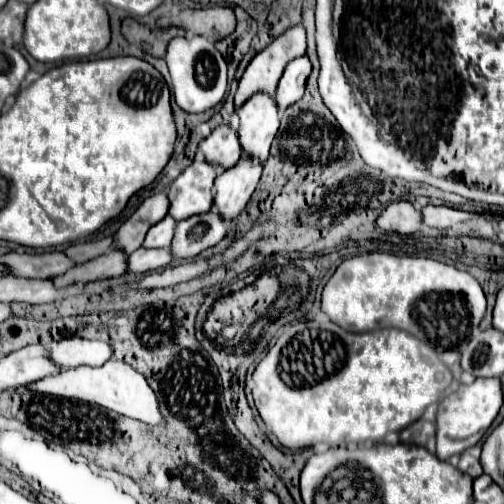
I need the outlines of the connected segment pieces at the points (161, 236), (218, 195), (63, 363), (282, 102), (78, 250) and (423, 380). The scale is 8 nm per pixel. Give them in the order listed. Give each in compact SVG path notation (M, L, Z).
M163 217L157 225L153 225L143 241L145 249L161 249L161 247L169 247L171 239L173 239L173 231L175 231L177 221L173 217Z
M245 155L233 169L227 169L217 175L213 205L225 217L225 221L235 219L245 209L247 201L251 199L251 193L259 183L261 169L261 163Z
M81 337L59 339L49 343L49 357L61 369L73 369L81 365L103 365L111 359L111 347L105 341L89 341Z
M305 55L293 59L285 67L285 73L283 73L281 81L279 81L277 95L275 95L279 111L285 111L289 105L297 103L303 97L305 81L307 81L309 73L311 73L311 63L309 63L309 59Z
M105 237L101 241L87 241L87 243L77 243L77 245L69 245L63 253L75 261L75 263L85 263L85 261L91 261L103 253L107 253L107 249L111 249L111 243L113 243L113 237Z
M313 319L313 385L311 387L303 387L303 389L297 389L297 387L287 387L281 377L279 377L279 357L281 357L281 349L285 347L285 341L277 341L269 353L259 361L259 365L255 367L253 371L253 399L255 399L255 407L263 419L263 423L269 427L269 431L277 437L277 441L287 447L287 449L305 449L305 447L313 447L315 443L363 443L363 441L379 441L383 439L387 433L391 431L401 431L405 429L407 425L415 423L423 411L431 405L431 403L437 403L439 397L441 397L441 381L439 381L439 373L441 371L441 363L437 359L437 353L435 349L431 349L429 345L425 345L423 341L419 341L417 337L401 331L401 329L377 329L377 331L369 331L369 333L347 333L343 331L339 325L331 323L331 321L317 321Z

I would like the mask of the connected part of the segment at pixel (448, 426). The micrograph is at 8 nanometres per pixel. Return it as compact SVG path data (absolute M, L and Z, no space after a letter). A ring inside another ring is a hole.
M477 377L473 383L465 385L461 383L455 393L449 393L445 399L441 399L437 409L437 457L449 459L455 453L463 453L465 449L473 447L481 437L487 433L491 423L495 421L499 409L503 405L503 393L501 393L501 381L499 377Z

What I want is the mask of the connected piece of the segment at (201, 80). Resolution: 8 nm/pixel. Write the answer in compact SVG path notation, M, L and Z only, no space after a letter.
M175 37L167 47L167 65L173 79L177 105L187 113L201 113L215 107L227 91L227 63L207 37Z

